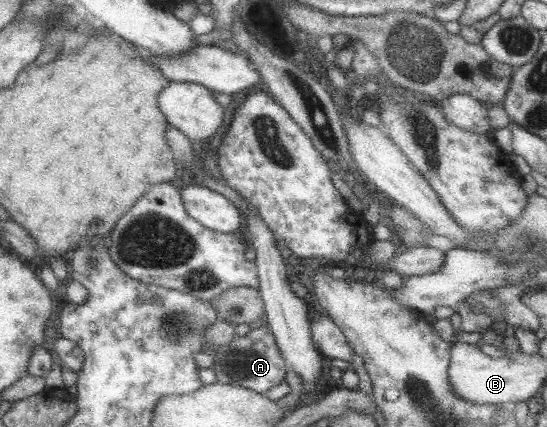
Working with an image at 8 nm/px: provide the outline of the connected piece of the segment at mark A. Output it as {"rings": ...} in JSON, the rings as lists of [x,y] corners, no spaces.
{"rings":[[[262,324],[244,336],[237,333],[232,342],[213,346],[208,352],[214,356],[213,368],[217,373],[218,383],[245,386],[257,393],[264,394],[265,391],[285,382],[285,375],[289,371],[289,363],[282,356],[275,334],[268,325]]]}

